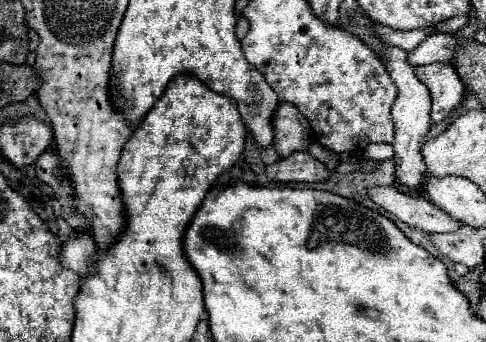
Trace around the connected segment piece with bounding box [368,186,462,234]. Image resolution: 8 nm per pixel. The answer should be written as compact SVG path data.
M374 186L368 190L368 198L386 212L394 214L398 220L430 234L454 232L462 226L460 222L454 222L446 212L436 208L428 198L402 194L394 186Z

